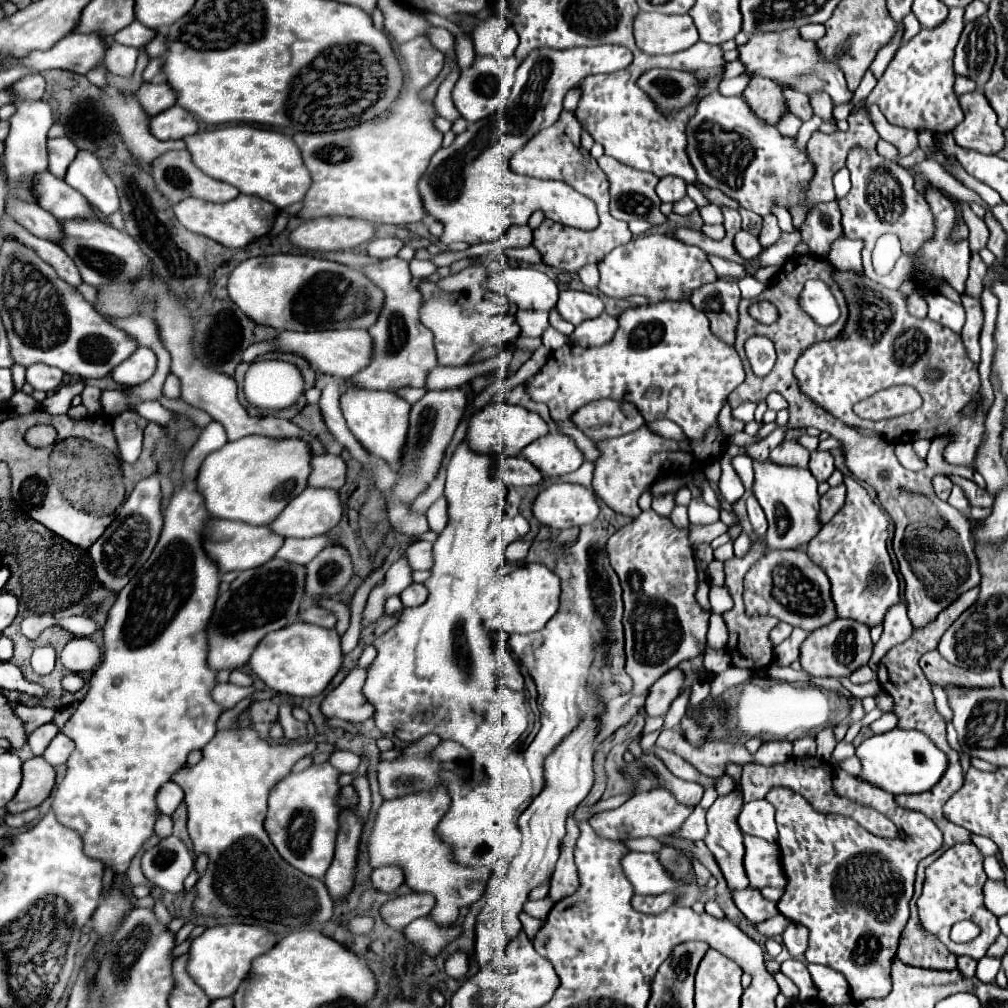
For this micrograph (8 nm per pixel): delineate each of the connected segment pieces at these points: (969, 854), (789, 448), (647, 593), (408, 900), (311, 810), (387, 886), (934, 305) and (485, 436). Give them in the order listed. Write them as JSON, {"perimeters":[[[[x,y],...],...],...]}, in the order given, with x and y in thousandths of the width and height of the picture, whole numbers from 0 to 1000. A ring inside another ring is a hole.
{"perimeters":[[[[947,837],[920,861],[920,873],[916,877],[916,885],[910,893],[912,913],[914,913],[916,921],[920,925],[928,927],[947,948],[959,946],[967,952],[973,952],[979,946],[981,938],[993,927],[993,923],[989,919],[989,909],[985,905],[981,905],[975,895],[977,873],[979,873],[979,869],[975,865],[975,847],[971,845],[971,841],[967,837]],[[953,913],[963,913],[973,921],[971,929],[959,937],[949,937],[941,931],[943,919]]],[[[785,435],[785,437],[775,438],[771,444],[767,444],[763,454],[767,458],[773,458],[773,460],[801,464],[801,460],[803,460],[803,446],[799,442],[795,442],[791,435]]],[[[648,506],[636,508],[626,520],[614,524],[602,536],[602,552],[618,583],[620,665],[628,675],[628,685],[602,698],[600,708],[596,710],[596,734],[606,730],[632,708],[632,702],[640,698],[650,675],[674,657],[688,655],[699,647],[703,619],[703,609],[697,607],[689,595],[691,558],[682,526],[672,526],[664,514],[652,512]]],[[[408,885],[408,887],[400,887],[382,895],[376,901],[376,907],[386,919],[390,919],[392,923],[400,923],[412,911],[426,907],[426,895],[432,895],[428,887]]],[[[326,756],[309,758],[301,766],[287,766],[267,786],[263,823],[269,835],[289,859],[311,871],[322,869],[332,847],[332,833],[336,825],[338,808],[338,800],[334,798],[334,790],[338,784],[336,770],[338,766]]],[[[378,859],[370,863],[370,879],[378,885],[390,885],[400,877],[400,863],[396,863],[396,859]]],[[[922,292],[922,294],[918,294],[918,298],[922,304],[922,315],[926,319],[936,321],[941,327],[947,327],[949,331],[953,329],[955,319],[957,319],[957,308],[953,302],[947,302],[932,292]]],[[[493,399],[493,401],[481,403],[479,407],[475,407],[473,411],[467,413],[461,437],[463,437],[465,444],[475,448],[475,450],[513,452],[523,440],[527,440],[529,437],[541,433],[543,429],[545,429],[545,425],[537,417],[535,411],[525,409],[519,403],[509,403],[509,401],[503,401],[503,399]]]]}

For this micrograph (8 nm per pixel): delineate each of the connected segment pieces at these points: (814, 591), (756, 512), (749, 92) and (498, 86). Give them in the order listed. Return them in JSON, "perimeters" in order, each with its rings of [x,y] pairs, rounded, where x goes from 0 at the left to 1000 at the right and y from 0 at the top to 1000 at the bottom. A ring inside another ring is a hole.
{"perimeters":[[[[761,546],[739,571],[739,603],[745,611],[763,609],[801,627],[830,613],[818,567],[805,558],[799,546]]],[[[747,492],[741,494],[741,510],[743,510],[743,516],[745,516],[747,528],[749,528],[751,532],[757,532],[759,526],[761,526],[761,522],[759,522],[759,510],[757,510],[753,498],[751,498]]],[[[749,75],[745,77],[743,85],[737,91],[737,97],[743,101],[743,105],[749,109],[749,113],[753,117],[757,117],[763,123],[771,123],[775,111],[779,109],[777,103],[777,93],[773,89],[773,85],[767,83],[767,79],[757,77],[757,75]]],[[[471,56],[469,65],[457,73],[457,77],[453,79],[453,83],[449,87],[449,101],[463,121],[473,121],[475,117],[483,117],[487,113],[491,113],[491,109],[497,109],[501,105],[501,101],[507,93],[509,81],[511,81],[511,75],[503,73],[491,58]]]]}

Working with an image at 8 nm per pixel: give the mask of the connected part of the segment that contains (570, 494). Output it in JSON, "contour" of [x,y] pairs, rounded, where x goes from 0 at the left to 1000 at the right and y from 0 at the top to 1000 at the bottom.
{"contour":[[[553,478],[529,494],[527,510],[537,522],[559,526],[588,518],[594,510],[594,502],[586,484]]]}

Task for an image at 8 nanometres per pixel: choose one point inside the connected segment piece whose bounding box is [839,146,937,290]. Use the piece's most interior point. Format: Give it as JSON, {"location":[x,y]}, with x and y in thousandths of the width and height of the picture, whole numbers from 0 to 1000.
{"location":[876,196]}

